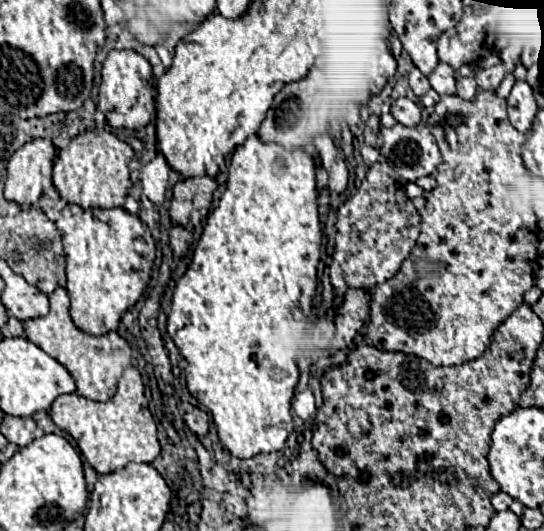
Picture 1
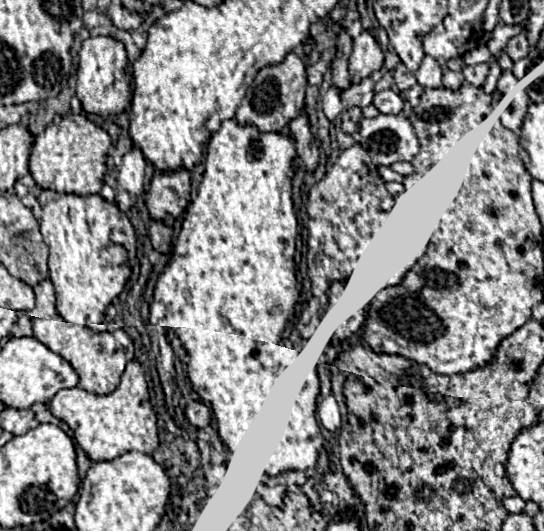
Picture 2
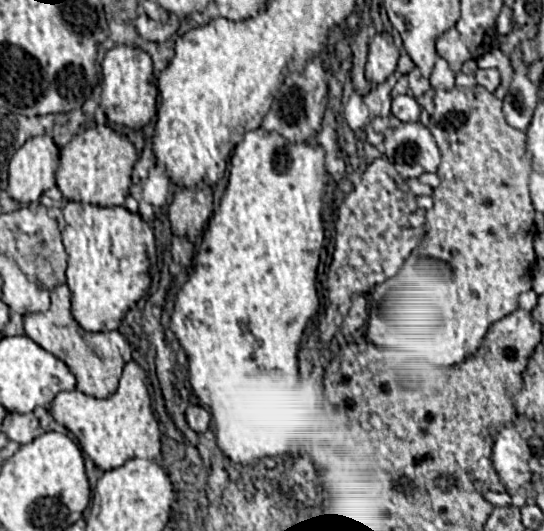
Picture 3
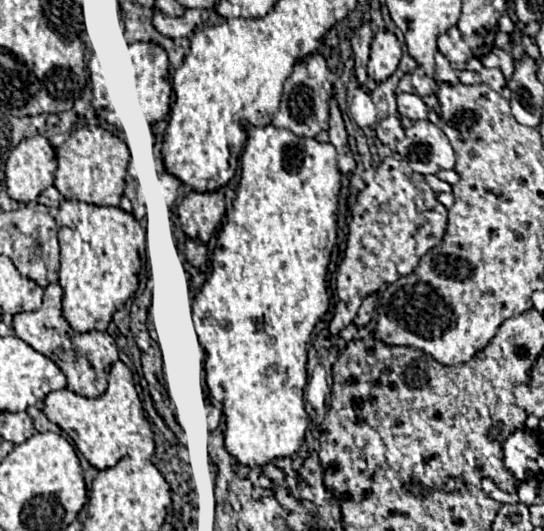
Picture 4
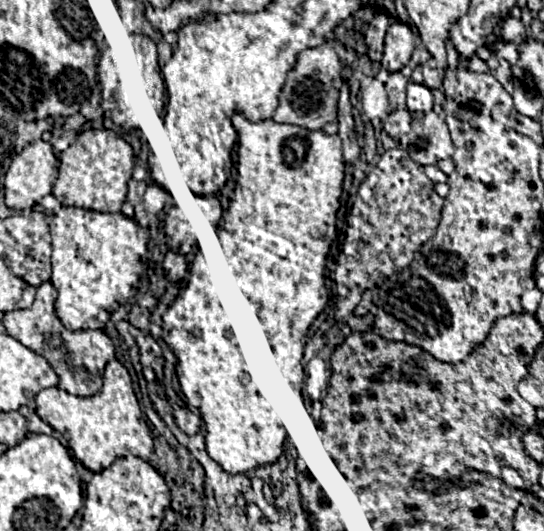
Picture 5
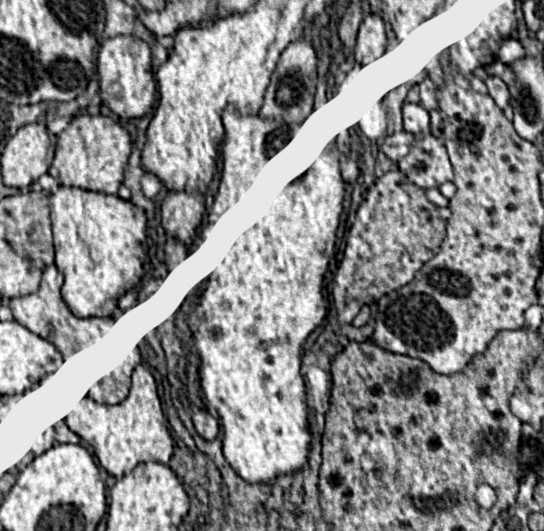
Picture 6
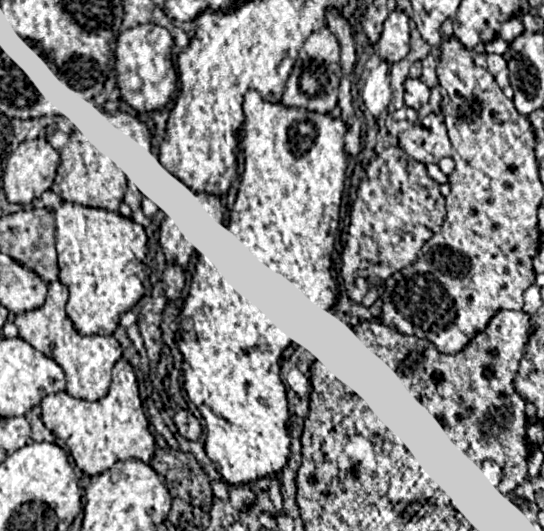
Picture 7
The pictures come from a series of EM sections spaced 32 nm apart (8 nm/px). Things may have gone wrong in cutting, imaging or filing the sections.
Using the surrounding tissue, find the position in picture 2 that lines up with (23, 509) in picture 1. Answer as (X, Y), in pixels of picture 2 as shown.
(11, 495)

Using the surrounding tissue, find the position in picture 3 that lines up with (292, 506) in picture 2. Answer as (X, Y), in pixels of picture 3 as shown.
(262, 490)

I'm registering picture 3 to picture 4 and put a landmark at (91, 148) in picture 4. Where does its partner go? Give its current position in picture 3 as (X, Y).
(98, 147)

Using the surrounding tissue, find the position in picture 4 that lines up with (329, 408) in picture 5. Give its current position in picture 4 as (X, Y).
(333, 412)

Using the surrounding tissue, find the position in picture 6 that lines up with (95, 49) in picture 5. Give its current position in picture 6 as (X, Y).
(94, 41)

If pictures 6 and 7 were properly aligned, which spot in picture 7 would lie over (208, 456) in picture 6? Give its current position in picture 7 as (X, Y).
(191, 455)

